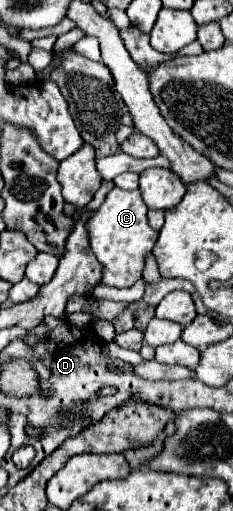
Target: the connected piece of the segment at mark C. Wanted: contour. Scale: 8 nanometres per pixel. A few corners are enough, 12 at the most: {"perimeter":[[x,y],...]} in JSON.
{"perimeter":[[113,188],[87,220],[101,284],[129,288],[159,232],[139,190]]}

